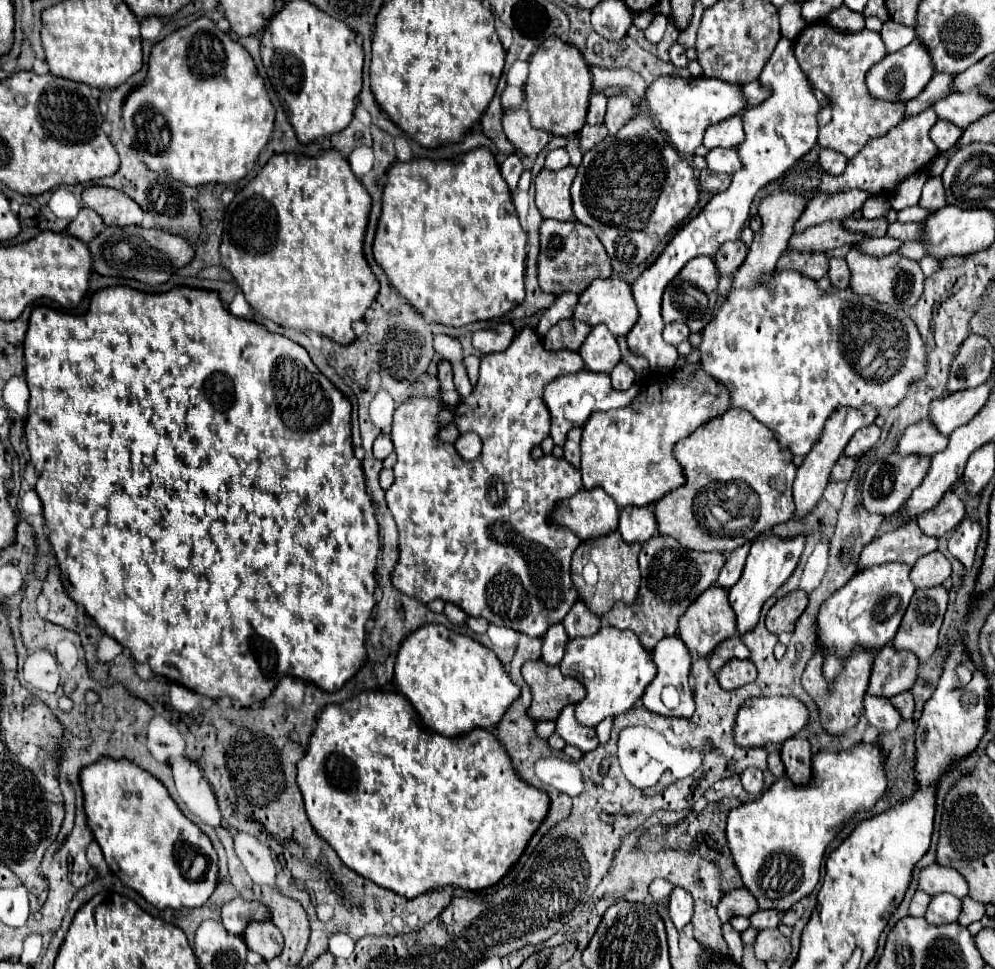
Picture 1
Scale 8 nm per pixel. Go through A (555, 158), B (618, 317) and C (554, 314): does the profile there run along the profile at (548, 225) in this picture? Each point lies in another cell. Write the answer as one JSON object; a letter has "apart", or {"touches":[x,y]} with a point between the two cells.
{"A":"apart","B":{"touches":[594,281]},"C":{"touches":[568,292]}}

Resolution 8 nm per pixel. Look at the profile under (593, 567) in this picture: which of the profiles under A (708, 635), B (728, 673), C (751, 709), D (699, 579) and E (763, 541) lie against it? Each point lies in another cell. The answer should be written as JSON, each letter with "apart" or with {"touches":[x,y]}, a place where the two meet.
{"A":"apart","B":"apart","C":"apart","D":{"touches":[638,589]},"E":"apart"}

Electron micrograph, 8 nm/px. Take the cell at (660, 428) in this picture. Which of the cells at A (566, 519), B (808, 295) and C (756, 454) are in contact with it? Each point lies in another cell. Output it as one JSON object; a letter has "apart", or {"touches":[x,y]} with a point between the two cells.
{"A":{"touches":[604,492]},"B":{"touches":[718,384]},"C":{"touches":[678,461]}}

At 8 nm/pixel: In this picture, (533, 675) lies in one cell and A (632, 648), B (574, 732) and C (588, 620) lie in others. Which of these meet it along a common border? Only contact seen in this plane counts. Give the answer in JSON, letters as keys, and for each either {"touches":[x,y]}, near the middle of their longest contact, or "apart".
{"A":{"touches":[578,680]},"B":{"touches":[562,709]},"C":"apart"}

